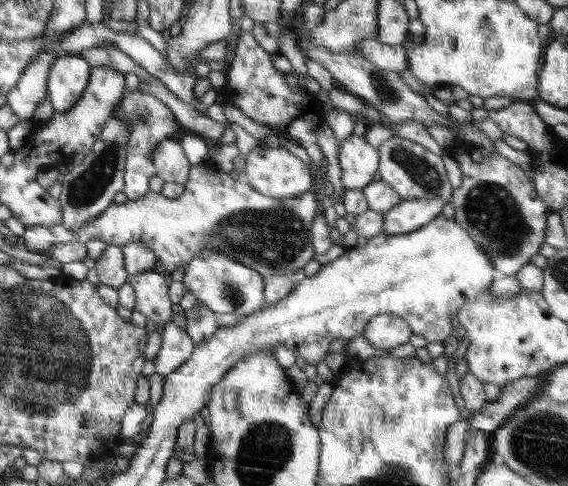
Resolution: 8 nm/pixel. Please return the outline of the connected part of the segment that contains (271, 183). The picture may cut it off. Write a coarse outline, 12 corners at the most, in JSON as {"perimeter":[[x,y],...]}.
{"perimeter":[[282,146],[254,148],[246,181],[268,197],[314,189],[308,164]]}

